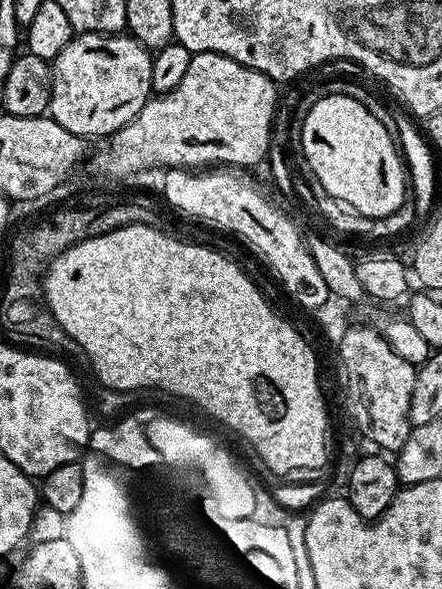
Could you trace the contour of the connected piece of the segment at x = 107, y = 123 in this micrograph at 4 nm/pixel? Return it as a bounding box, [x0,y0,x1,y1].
[51,33,154,138]

